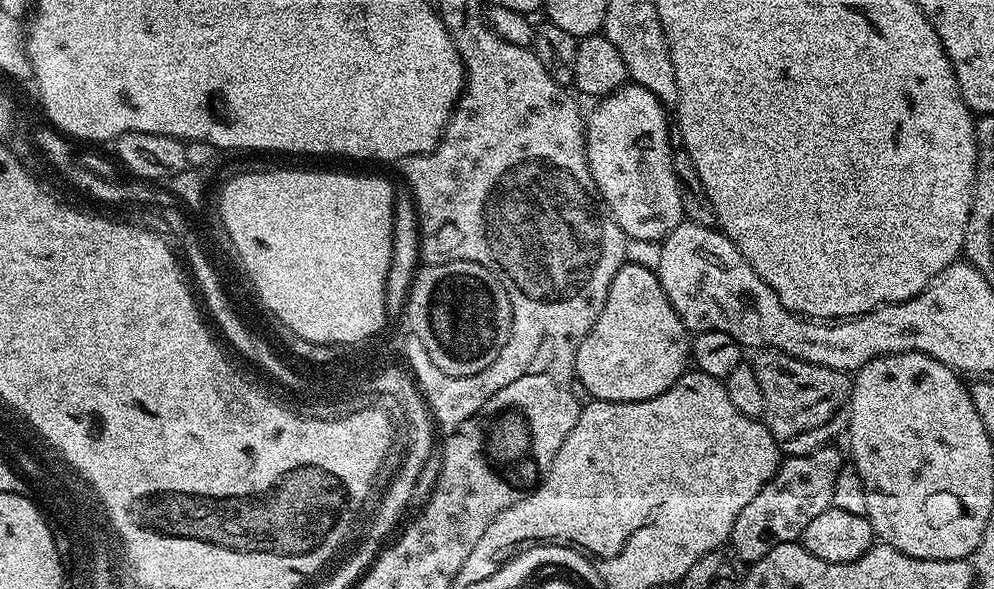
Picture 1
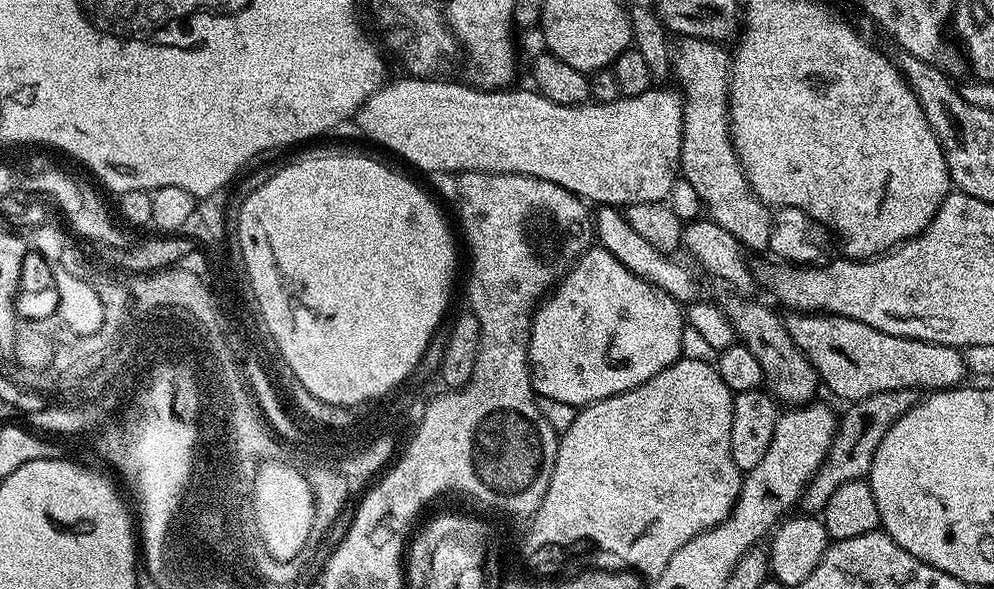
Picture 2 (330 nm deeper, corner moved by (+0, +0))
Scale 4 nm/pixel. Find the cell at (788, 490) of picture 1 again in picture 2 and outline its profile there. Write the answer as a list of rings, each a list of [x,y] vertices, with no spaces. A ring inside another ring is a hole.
[[[917,389],[886,390],[882,394],[874,394],[870,398],[849,403],[848,408],[839,417],[836,426],[836,437],[822,462],[822,466],[812,475],[808,488],[800,498],[799,507],[808,514],[823,513],[826,502],[842,482],[862,480],[872,469],[872,459],[882,442],[886,438],[886,430],[894,426],[894,422],[908,408],[913,408],[918,399]]]

